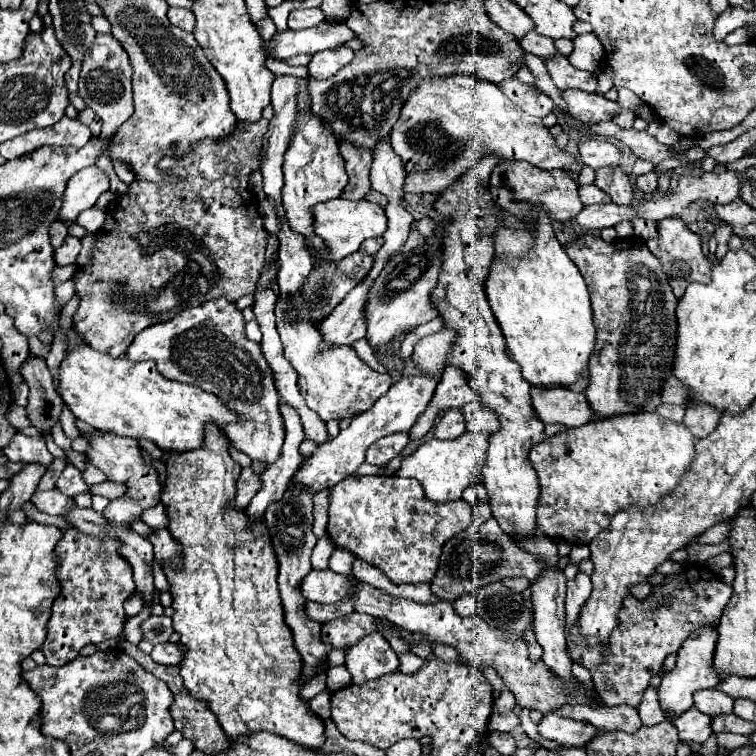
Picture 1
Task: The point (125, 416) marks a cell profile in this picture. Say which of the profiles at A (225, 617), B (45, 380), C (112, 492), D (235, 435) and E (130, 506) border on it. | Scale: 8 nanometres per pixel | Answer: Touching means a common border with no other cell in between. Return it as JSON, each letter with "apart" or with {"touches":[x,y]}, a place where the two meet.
{"A":{"touches":[203,439]},"B":{"touches":[61,398]},"C":"apart","D":{"touches":[191,385]},"E":{"touches":[119,434]}}

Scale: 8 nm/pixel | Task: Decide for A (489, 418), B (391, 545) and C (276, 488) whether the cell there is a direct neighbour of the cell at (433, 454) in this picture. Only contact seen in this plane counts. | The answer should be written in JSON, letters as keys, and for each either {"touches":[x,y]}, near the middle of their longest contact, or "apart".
{"A":{"touches":[478,431]},"B":{"touches":[424,491]},"C":"apart"}

